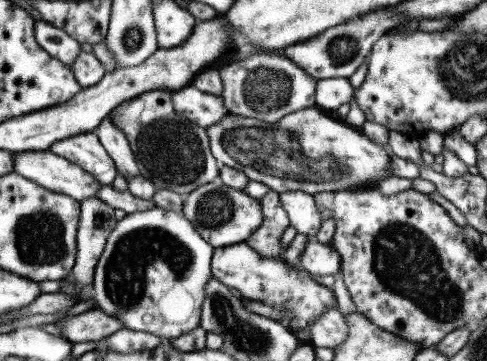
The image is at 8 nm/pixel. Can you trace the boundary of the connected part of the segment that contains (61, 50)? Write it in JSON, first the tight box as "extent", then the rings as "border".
{"extent":[33,20,79,67],"border":[[[35,20],[33,24],[34,39],[43,51],[59,62],[71,67],[73,59],[79,54],[79,42],[69,37],[61,29],[53,27],[43,20]]]}

